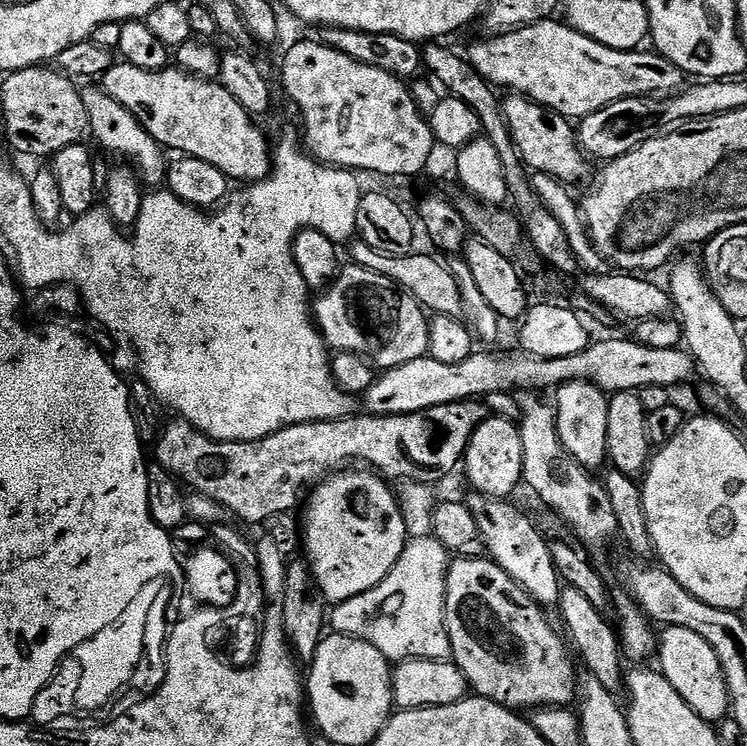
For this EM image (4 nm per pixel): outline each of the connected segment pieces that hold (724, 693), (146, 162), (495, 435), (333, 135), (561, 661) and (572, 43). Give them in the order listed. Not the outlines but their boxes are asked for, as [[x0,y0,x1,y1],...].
[[658,627,730,722],[80,86,166,185],[462,415,524,500],[284,40,434,176],[444,558,578,710],[466,18,685,122]]

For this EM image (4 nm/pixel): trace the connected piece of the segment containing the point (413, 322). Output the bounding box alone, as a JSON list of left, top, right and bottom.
[314,262,429,370]

